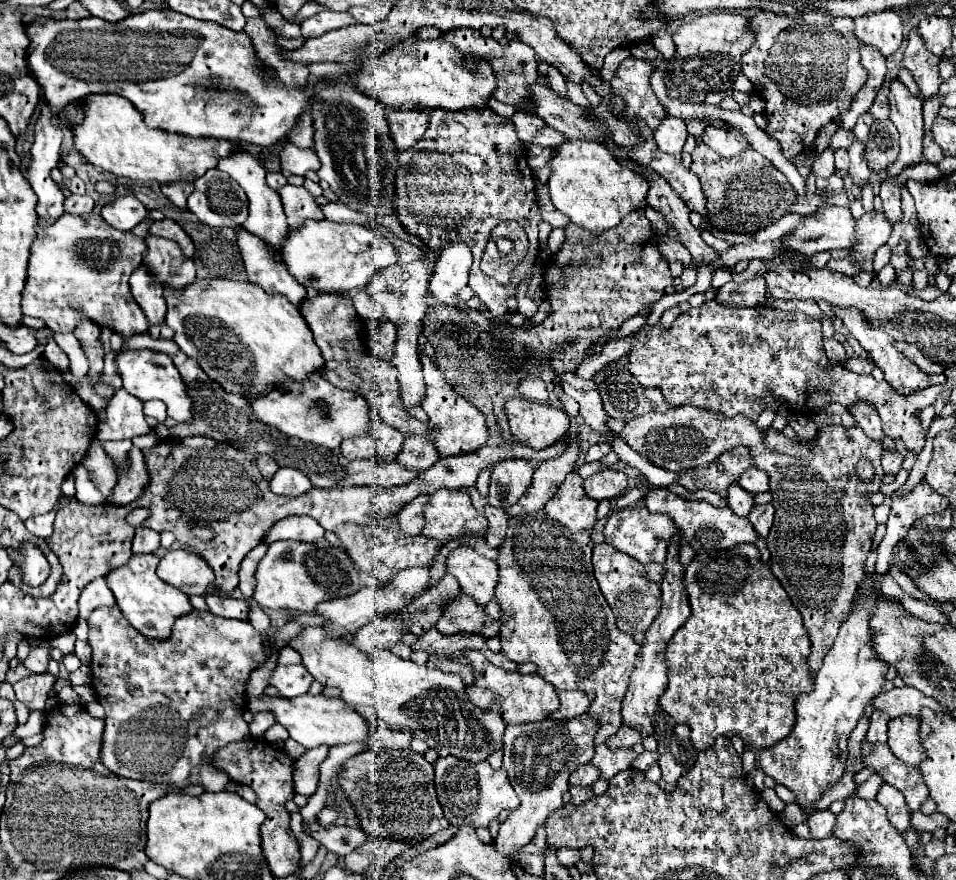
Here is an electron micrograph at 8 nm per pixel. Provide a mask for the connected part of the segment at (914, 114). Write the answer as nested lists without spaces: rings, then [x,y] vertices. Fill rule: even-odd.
[[[892,81],[890,85],[890,121],[896,125],[900,133],[900,153],[892,167],[886,169],[888,175],[900,175],[906,167],[924,161],[922,157],[922,137],[924,137],[924,121],[922,121],[922,101],[914,97],[906,85],[900,81]]]

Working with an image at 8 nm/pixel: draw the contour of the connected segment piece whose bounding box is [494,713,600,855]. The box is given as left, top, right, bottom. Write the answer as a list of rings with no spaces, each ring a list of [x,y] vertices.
[[[580,715],[576,719],[548,719],[542,723],[526,723],[506,727],[504,733],[504,763],[508,779],[520,797],[518,809],[500,825],[500,833],[494,847],[502,855],[514,855],[520,847],[528,845],[536,835],[536,829],[544,825],[548,815],[562,807],[562,797],[568,791],[570,773],[594,757],[594,735],[600,729],[600,721],[594,715]]]

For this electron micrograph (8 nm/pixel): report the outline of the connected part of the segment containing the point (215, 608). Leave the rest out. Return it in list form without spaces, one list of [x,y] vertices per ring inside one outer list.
[[[206,595],[206,603],[214,615],[248,621],[248,605],[242,599],[224,597],[224,595]]]

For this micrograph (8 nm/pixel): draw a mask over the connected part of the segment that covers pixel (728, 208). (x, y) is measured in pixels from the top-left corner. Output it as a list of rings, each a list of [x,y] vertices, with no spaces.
[[[698,145],[692,151],[690,169],[698,175],[702,183],[702,193],[706,195],[707,209],[710,209],[714,227],[756,233],[768,223],[778,221],[798,197],[792,185],[788,183],[786,175],[780,173],[768,159],[764,159],[760,153],[752,149],[732,159],[724,159],[708,145]]]

